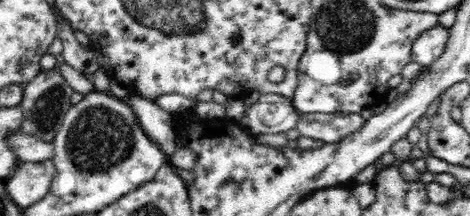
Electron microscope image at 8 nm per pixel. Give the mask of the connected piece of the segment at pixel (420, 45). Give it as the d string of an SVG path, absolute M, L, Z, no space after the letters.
M441 25L428 29L414 40L411 48L411 60L418 62L423 68L430 66L439 56L448 40L448 29Z

